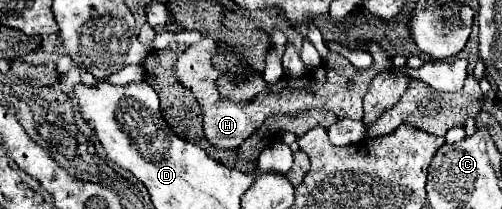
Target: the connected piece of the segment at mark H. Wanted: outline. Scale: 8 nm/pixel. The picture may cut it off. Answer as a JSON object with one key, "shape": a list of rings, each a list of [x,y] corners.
{"shape":[[[202,37],[200,43],[190,45],[178,59],[174,71],[178,81],[188,87],[198,103],[202,105],[202,113],[204,113],[204,135],[206,139],[220,147],[220,149],[236,149],[244,139],[248,139],[262,123],[264,119],[268,119],[274,113],[298,113],[298,111],[306,111],[308,105],[322,105],[324,109],[336,113],[338,119],[350,117],[350,119],[363,119],[363,98],[364,93],[368,91],[368,85],[374,77],[374,73],[380,71],[392,71],[392,59],[386,55],[386,51],[370,41],[368,43],[368,51],[372,53],[372,65],[368,69],[356,69],[348,59],[344,59],[338,53],[328,53],[328,57],[324,59],[322,67],[326,71],[326,83],[318,83],[314,75],[306,73],[302,79],[294,79],[290,75],[282,75],[276,83],[266,85],[266,91],[262,91],[262,95],[256,95],[256,99],[246,101],[246,103],[234,103],[230,99],[220,97],[220,93],[216,91],[216,79],[222,75],[220,69],[216,69],[212,65],[212,57],[216,55],[216,43],[212,37]]]}

